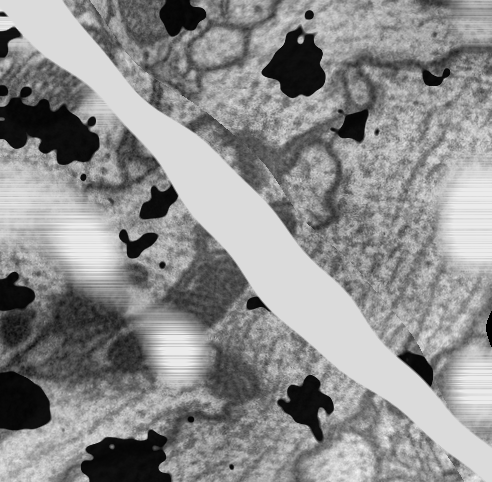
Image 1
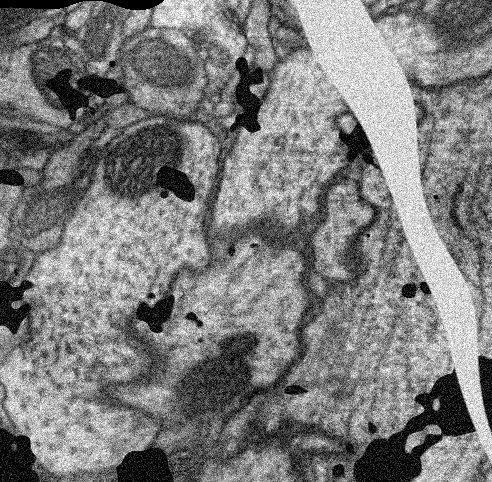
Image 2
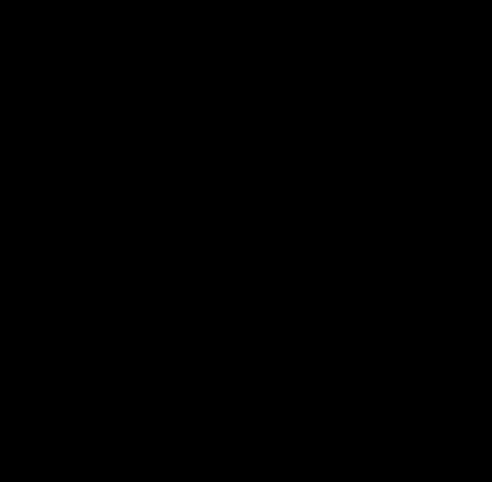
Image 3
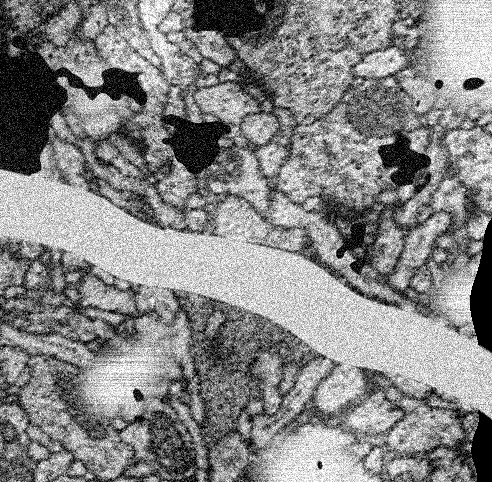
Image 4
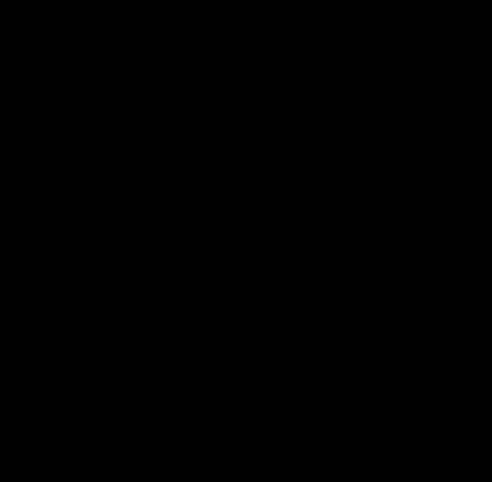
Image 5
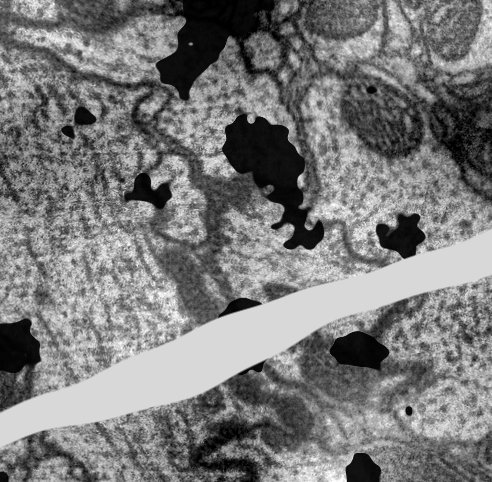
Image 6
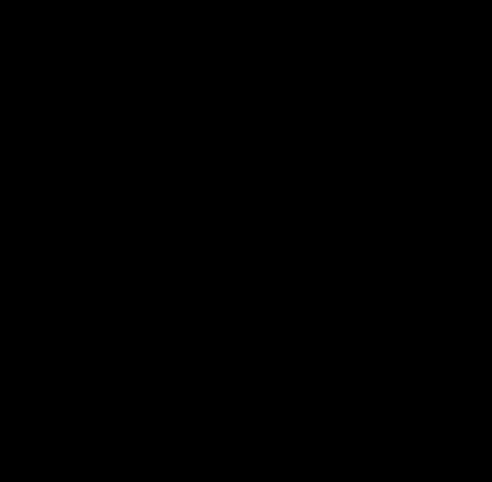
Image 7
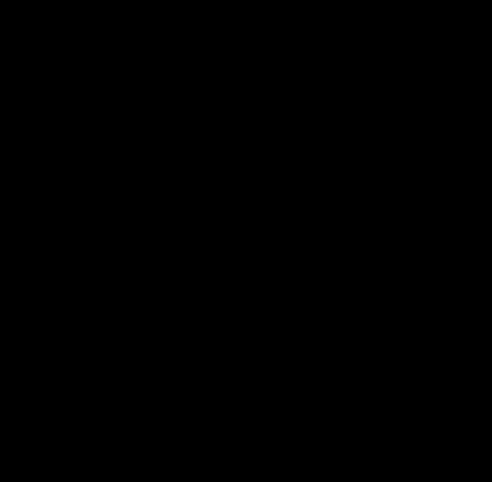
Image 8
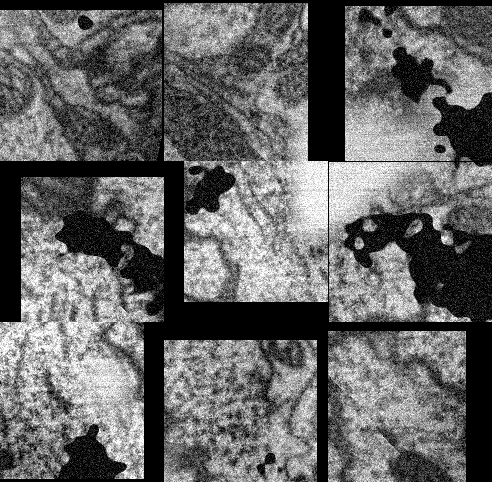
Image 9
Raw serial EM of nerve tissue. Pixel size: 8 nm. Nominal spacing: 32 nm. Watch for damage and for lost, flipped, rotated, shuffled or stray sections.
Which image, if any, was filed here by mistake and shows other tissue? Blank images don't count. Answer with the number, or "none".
4

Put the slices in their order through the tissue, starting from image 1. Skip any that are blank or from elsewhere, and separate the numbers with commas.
1, 6, 2, 9

